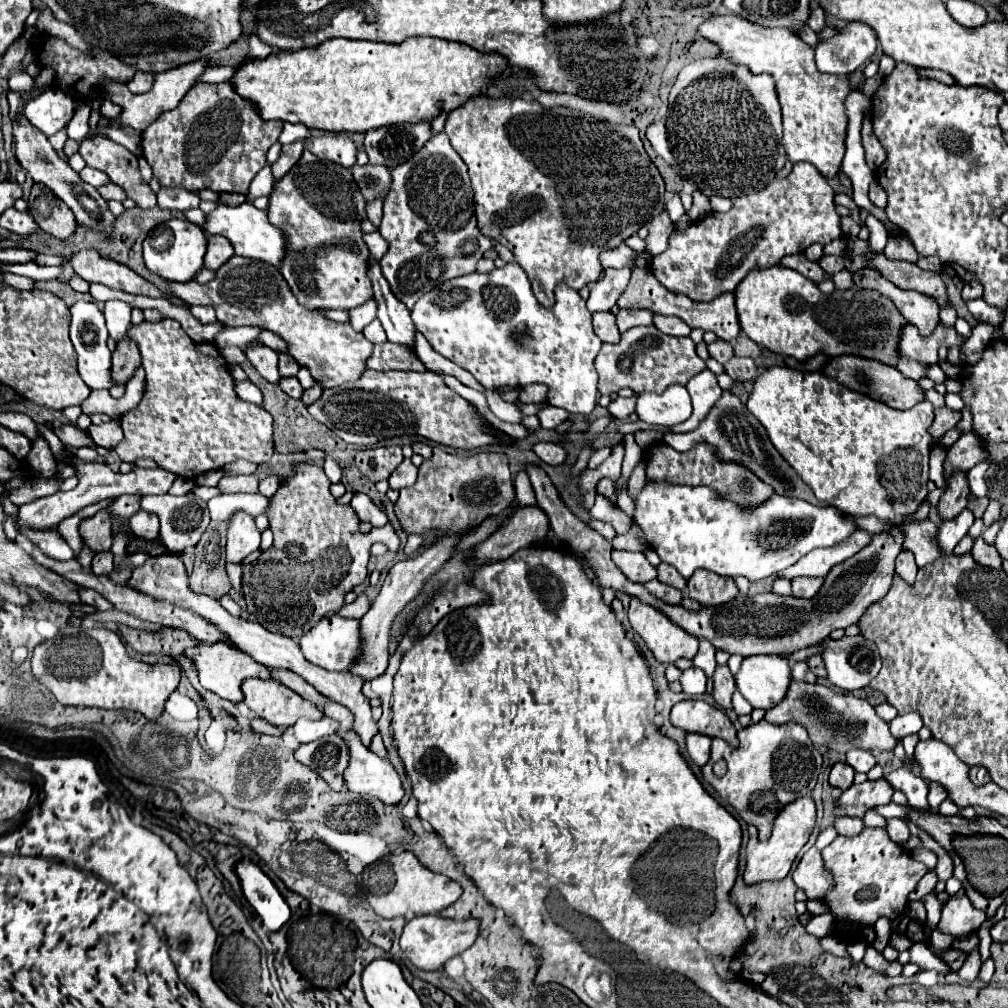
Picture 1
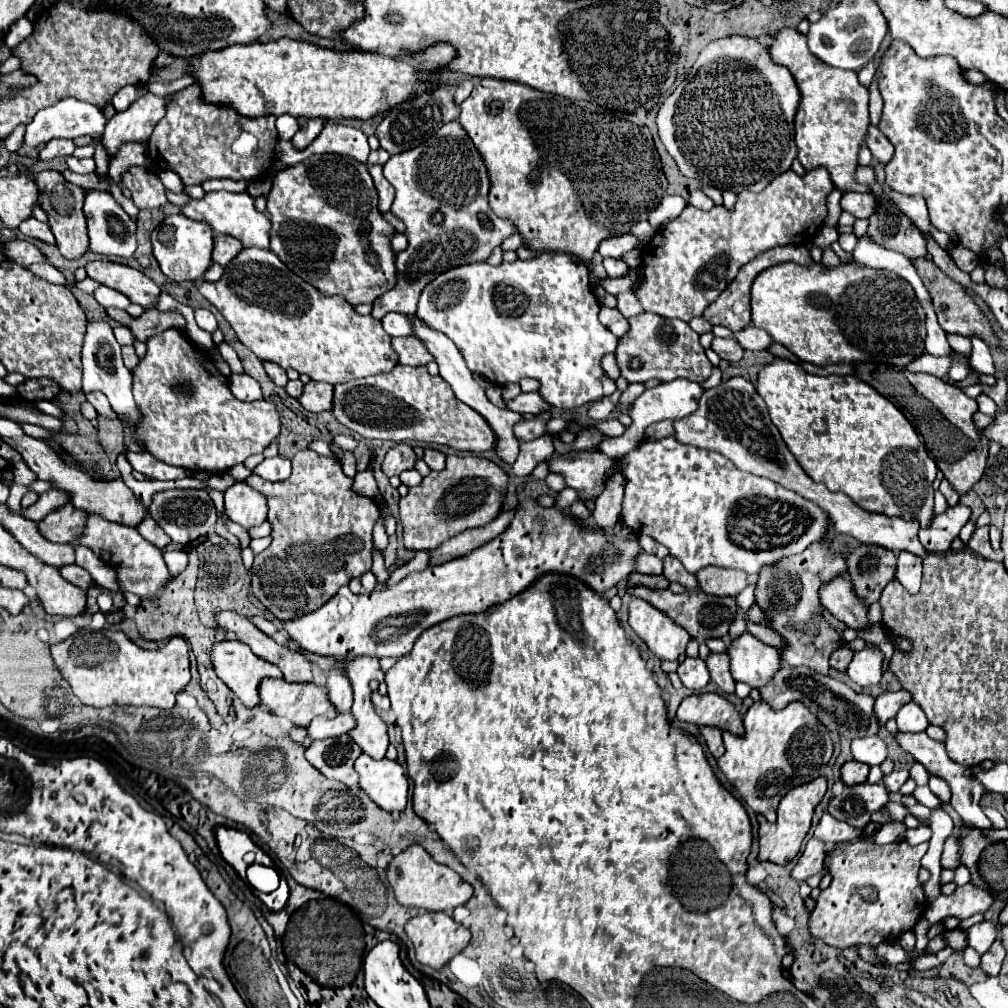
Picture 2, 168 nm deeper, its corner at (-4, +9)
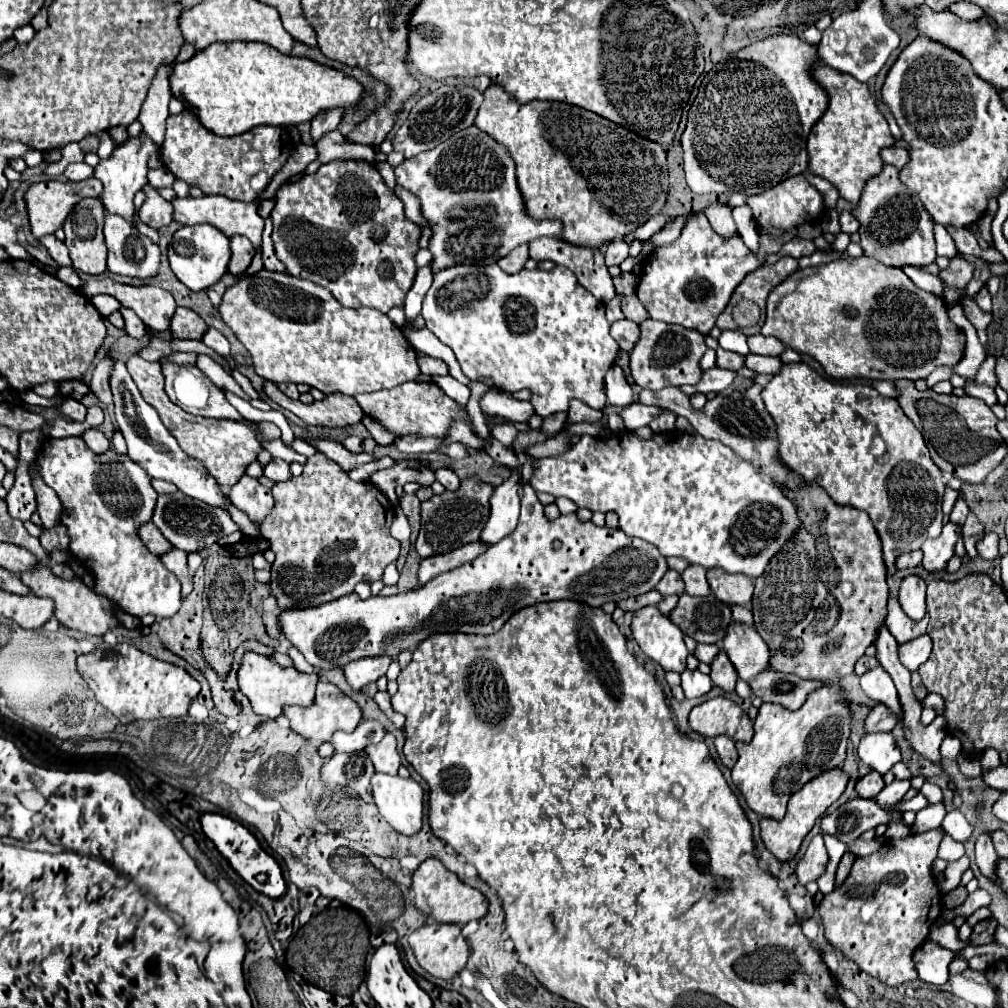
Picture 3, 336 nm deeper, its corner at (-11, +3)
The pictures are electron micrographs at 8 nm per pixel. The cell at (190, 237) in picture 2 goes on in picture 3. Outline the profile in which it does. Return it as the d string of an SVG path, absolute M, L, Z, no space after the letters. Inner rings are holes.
M194 225L194 227L182 227L174 233L170 249L170 267L174 275L192 291L202 291L208 289L210 285L218 283L222 275L228 271L228 261L230 261L230 245L228 237L220 233L212 225Z

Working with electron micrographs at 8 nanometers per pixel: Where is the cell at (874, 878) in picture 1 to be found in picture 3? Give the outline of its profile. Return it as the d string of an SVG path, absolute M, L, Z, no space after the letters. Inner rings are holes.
M944 829L912 833L904 839L888 839L876 853L858 857L850 875L818 905L826 939L852 959L862 971L886 985L902 985L918 979L912 953L926 941L932 923L942 913L940 887L932 875L932 861Z

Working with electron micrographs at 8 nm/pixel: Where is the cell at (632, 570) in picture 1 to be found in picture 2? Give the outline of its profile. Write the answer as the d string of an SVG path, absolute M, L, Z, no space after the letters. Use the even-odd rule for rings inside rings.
M641 551L641 555L637 555L637 571L647 573L647 575L661 575L663 561L655 555L649 555L649 553Z

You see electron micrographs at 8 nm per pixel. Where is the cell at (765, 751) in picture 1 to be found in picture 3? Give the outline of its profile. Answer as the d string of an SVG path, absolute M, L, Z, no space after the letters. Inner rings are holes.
M824 685L798 711L782 705L762 703L754 719L754 737L750 743L736 743L738 761L732 769L732 783L740 789L748 807L760 817L782 819L788 799L816 775L842 767L850 739L850 697L840 685Z

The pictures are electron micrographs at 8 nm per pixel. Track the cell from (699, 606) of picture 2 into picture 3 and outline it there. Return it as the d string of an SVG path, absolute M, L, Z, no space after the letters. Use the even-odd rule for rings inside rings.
M682 595L670 619L696 643L720 643L728 627L728 605L714 595Z

